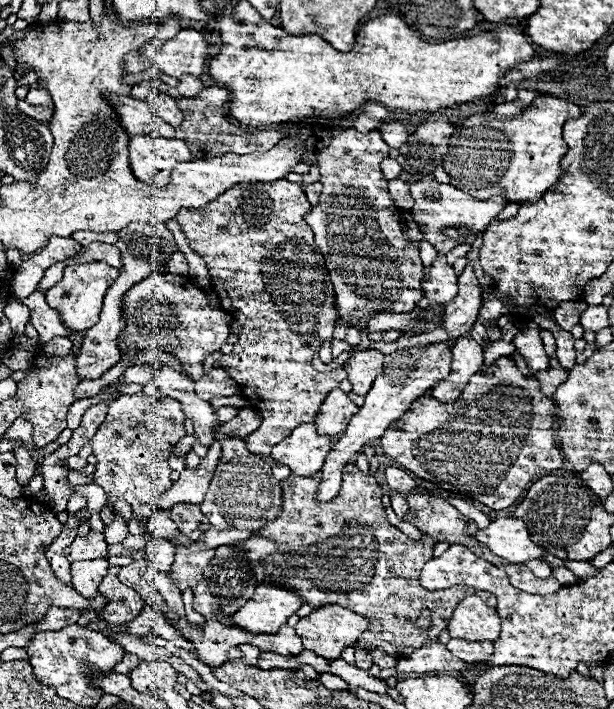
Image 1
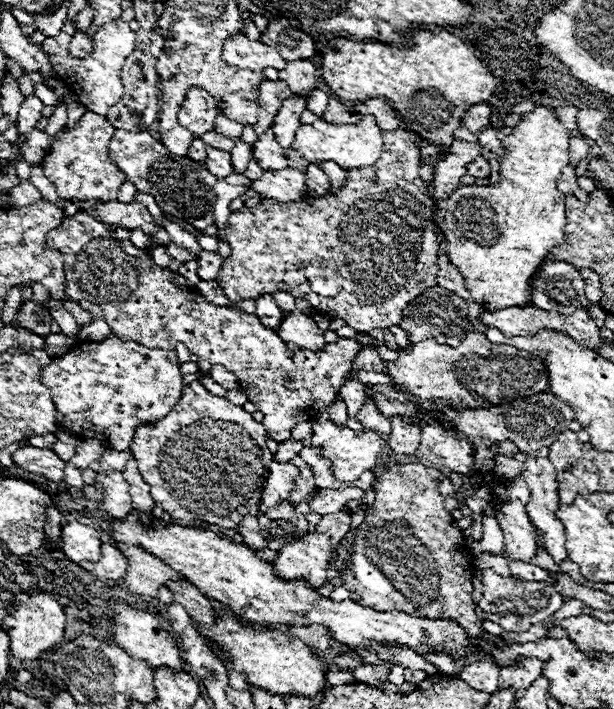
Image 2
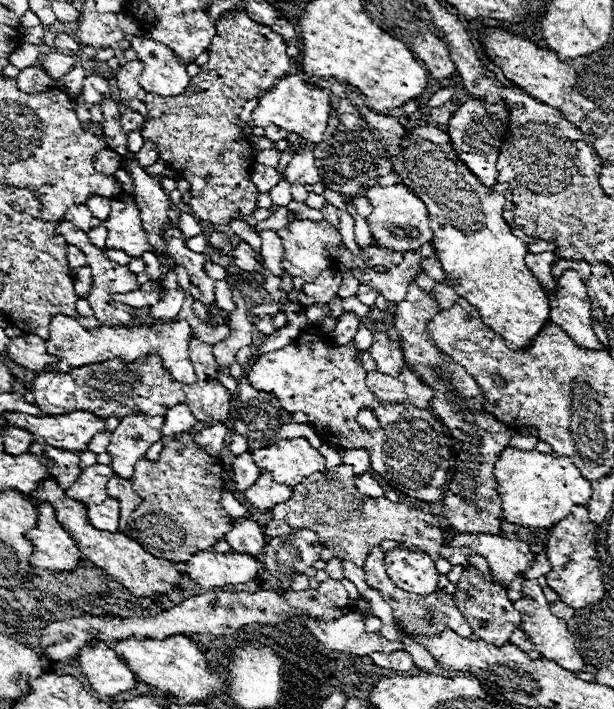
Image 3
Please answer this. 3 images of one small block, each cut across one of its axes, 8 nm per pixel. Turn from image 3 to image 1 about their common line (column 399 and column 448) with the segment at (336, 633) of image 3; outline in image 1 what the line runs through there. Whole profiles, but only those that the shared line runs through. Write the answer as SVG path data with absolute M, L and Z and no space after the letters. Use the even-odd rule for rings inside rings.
M452 638L446 646L456 658L464 662L484 662L490 658L490 652L494 652L490 642L466 642L462 638Z

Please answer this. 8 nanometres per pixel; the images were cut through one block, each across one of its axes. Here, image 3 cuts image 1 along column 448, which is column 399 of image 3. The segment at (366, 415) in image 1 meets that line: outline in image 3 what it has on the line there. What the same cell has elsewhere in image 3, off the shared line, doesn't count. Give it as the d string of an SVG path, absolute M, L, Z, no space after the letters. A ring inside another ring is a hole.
M382 330L374 332L374 342L372 342L372 346L370 346L368 352L376 360L378 372L390 374L390 376L400 374L400 368L404 366L402 350L400 350L398 342L394 342L394 340L388 338L386 332L382 332Z

